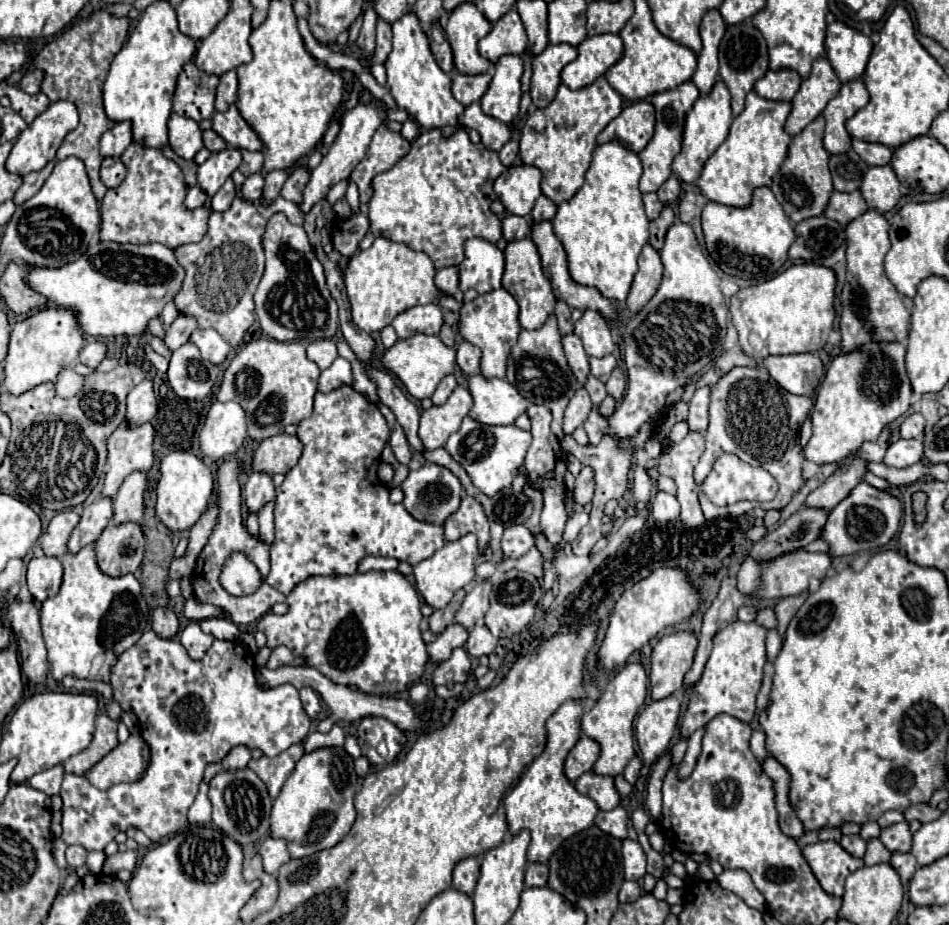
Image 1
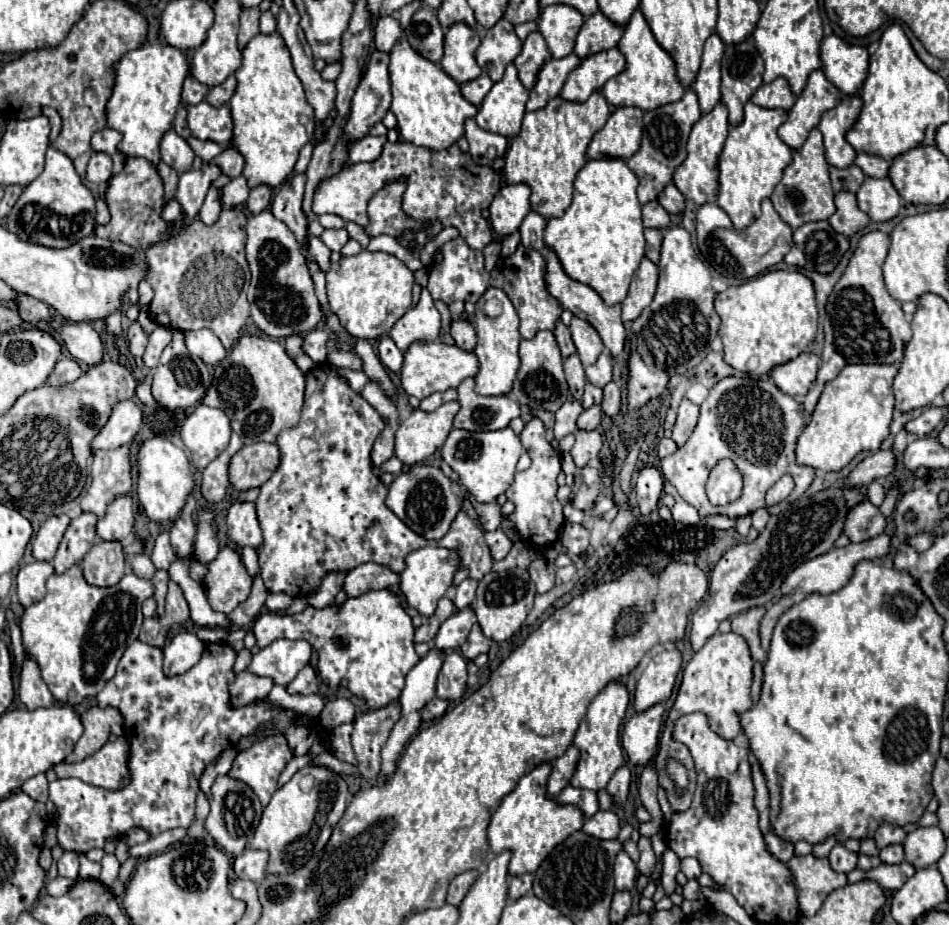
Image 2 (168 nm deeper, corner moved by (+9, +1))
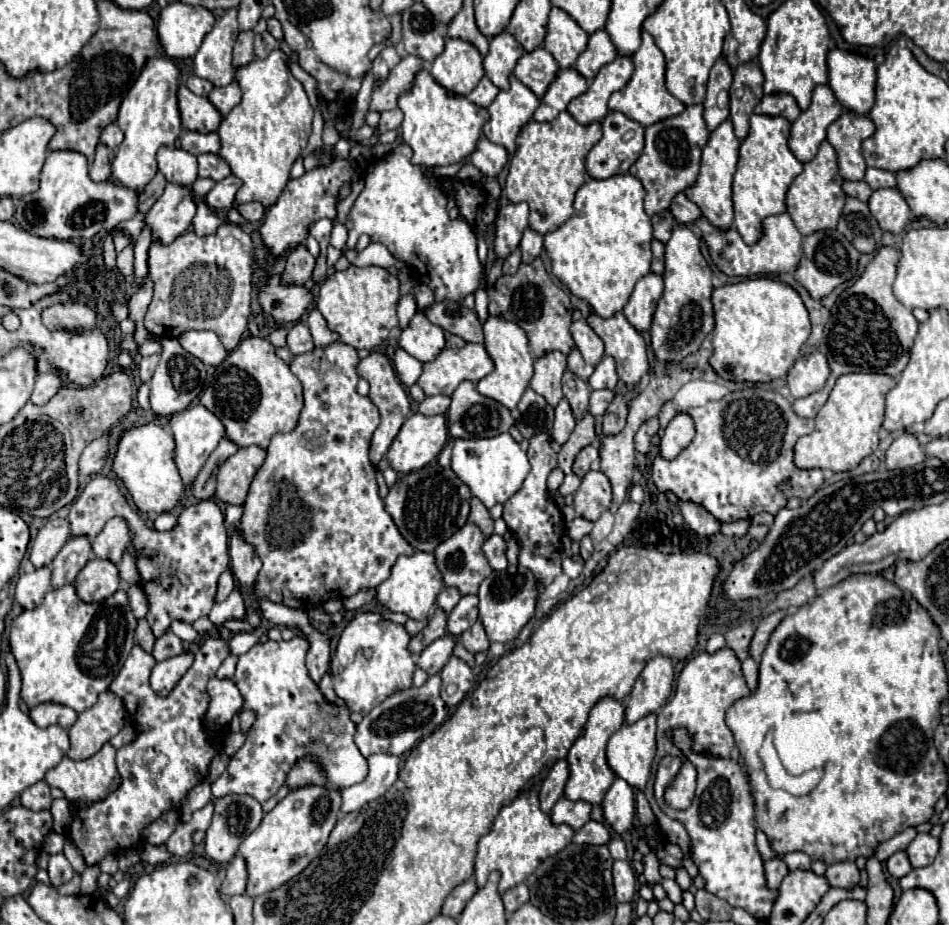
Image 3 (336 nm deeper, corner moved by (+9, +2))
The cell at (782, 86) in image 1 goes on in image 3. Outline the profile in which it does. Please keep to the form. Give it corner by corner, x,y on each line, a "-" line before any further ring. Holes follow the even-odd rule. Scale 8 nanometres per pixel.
766,94
754,110
756,114
772,114
772,116
786,116
790,122
798,118
800,108
790,94

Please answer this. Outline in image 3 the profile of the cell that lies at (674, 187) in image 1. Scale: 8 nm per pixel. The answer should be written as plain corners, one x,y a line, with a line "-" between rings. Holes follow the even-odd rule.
676,194
676,198
672,200
672,206
670,206
670,212
672,212
672,216
680,222
680,224
692,224
696,218
700,218
700,208
694,204
694,202
690,202
688,198
686,198
686,194

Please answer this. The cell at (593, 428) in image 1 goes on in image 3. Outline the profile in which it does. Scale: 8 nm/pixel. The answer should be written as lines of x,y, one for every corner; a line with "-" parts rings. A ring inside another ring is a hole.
586,446
586,448
582,448
580,452
578,452
578,456
576,456
576,460
574,460
574,466
572,466
572,472
578,476
578,478
582,478
590,468
592,468
592,464
598,460
598,448
596,446

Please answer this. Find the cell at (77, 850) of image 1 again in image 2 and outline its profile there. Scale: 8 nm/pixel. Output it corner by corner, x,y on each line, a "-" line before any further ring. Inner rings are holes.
66,851
58,859
58,875
68,877
68,879
76,879
78,877
78,857
76,857
76,853

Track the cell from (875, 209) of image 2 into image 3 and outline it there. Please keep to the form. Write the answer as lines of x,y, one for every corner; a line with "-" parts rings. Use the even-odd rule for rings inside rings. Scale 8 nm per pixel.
896,188
874,190
868,200
868,208
872,210
878,226
892,234
900,234
910,222
910,208

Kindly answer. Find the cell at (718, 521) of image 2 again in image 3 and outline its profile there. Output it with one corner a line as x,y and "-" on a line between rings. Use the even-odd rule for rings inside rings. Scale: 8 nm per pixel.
680,502
680,514
684,516
686,524
702,536
712,536
720,530
720,522
716,522
716,518
712,518
712,514
708,514
708,510
704,510
702,506
696,506
694,502

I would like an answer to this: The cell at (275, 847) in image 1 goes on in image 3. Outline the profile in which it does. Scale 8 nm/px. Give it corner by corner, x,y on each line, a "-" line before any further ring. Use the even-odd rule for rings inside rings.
236,854
234,860
226,868
226,878
220,886
220,892
226,896
244,894
246,884
248,884
248,868
246,868
244,858
240,858
240,854

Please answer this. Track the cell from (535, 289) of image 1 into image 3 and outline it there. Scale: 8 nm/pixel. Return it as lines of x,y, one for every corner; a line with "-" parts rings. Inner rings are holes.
536,258
530,264
522,262
516,274
502,274
488,288
488,296
490,296
490,306
488,306
490,314
500,314
506,316
508,320
514,320
526,332
532,356
538,358
552,350
568,354
570,348
574,346
568,330
572,324
570,294
566,288
552,282
550,274
544,268
542,258

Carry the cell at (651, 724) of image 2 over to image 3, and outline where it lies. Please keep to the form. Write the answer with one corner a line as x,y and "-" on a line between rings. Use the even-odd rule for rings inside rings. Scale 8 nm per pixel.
648,714
634,724
624,724
608,740
606,758
616,776
634,788
644,788
656,754
656,714

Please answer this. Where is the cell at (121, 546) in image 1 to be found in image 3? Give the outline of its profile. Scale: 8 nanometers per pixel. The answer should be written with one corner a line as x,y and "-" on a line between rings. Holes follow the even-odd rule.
92,558
76,576
76,592
84,602
98,602
112,596
120,586
120,574
114,562

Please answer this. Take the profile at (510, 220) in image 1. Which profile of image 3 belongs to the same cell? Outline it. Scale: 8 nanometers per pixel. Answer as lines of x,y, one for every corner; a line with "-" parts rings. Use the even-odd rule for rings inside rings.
516,248
516,250
506,258
506,262
504,262
504,272
506,272
506,274
514,274
514,272
518,270
520,260
522,260
522,254
520,254
520,250

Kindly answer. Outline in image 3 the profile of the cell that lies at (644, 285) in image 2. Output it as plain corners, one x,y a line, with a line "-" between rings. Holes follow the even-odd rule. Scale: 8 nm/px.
648,272
646,276
642,276
636,286
634,292
628,300
628,304
624,306
624,316
626,320
636,328
636,330
648,330
654,310
656,310
656,302
662,296
662,276

